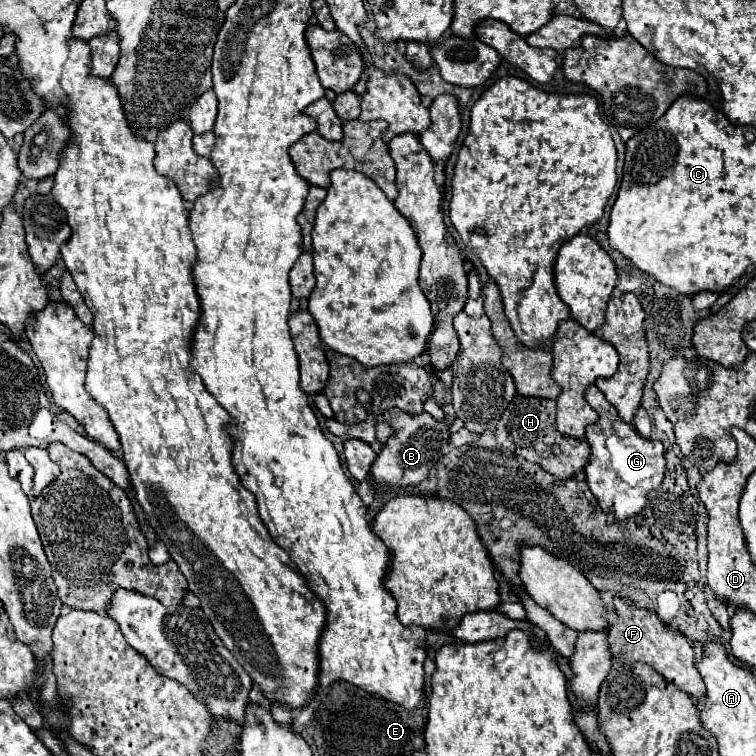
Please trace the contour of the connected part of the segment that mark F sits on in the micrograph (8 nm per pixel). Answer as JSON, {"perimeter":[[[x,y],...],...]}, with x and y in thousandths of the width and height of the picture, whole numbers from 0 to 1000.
{"perimeter":[[[812,790],[812,808],[817,819],[807,827],[804,848],[810,856],[810,866],[815,874],[836,880],[841,874],[862,880],[881,901],[892,903],[897,911],[907,914],[913,922],[931,922],[931,903],[921,885],[918,861],[913,848],[884,824],[876,824],[870,813],[860,806],[849,806],[828,798],[823,790]]]}

